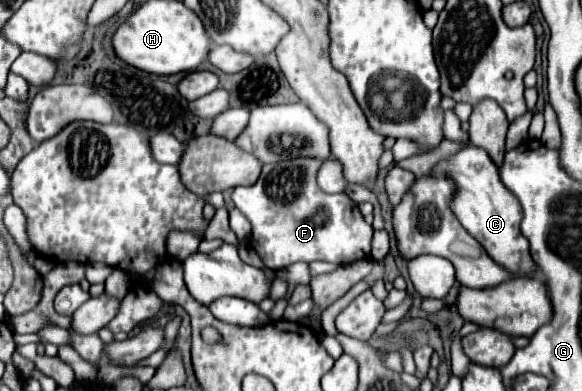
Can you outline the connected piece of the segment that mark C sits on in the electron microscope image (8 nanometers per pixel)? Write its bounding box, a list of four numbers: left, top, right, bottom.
[431,146,535,276]

